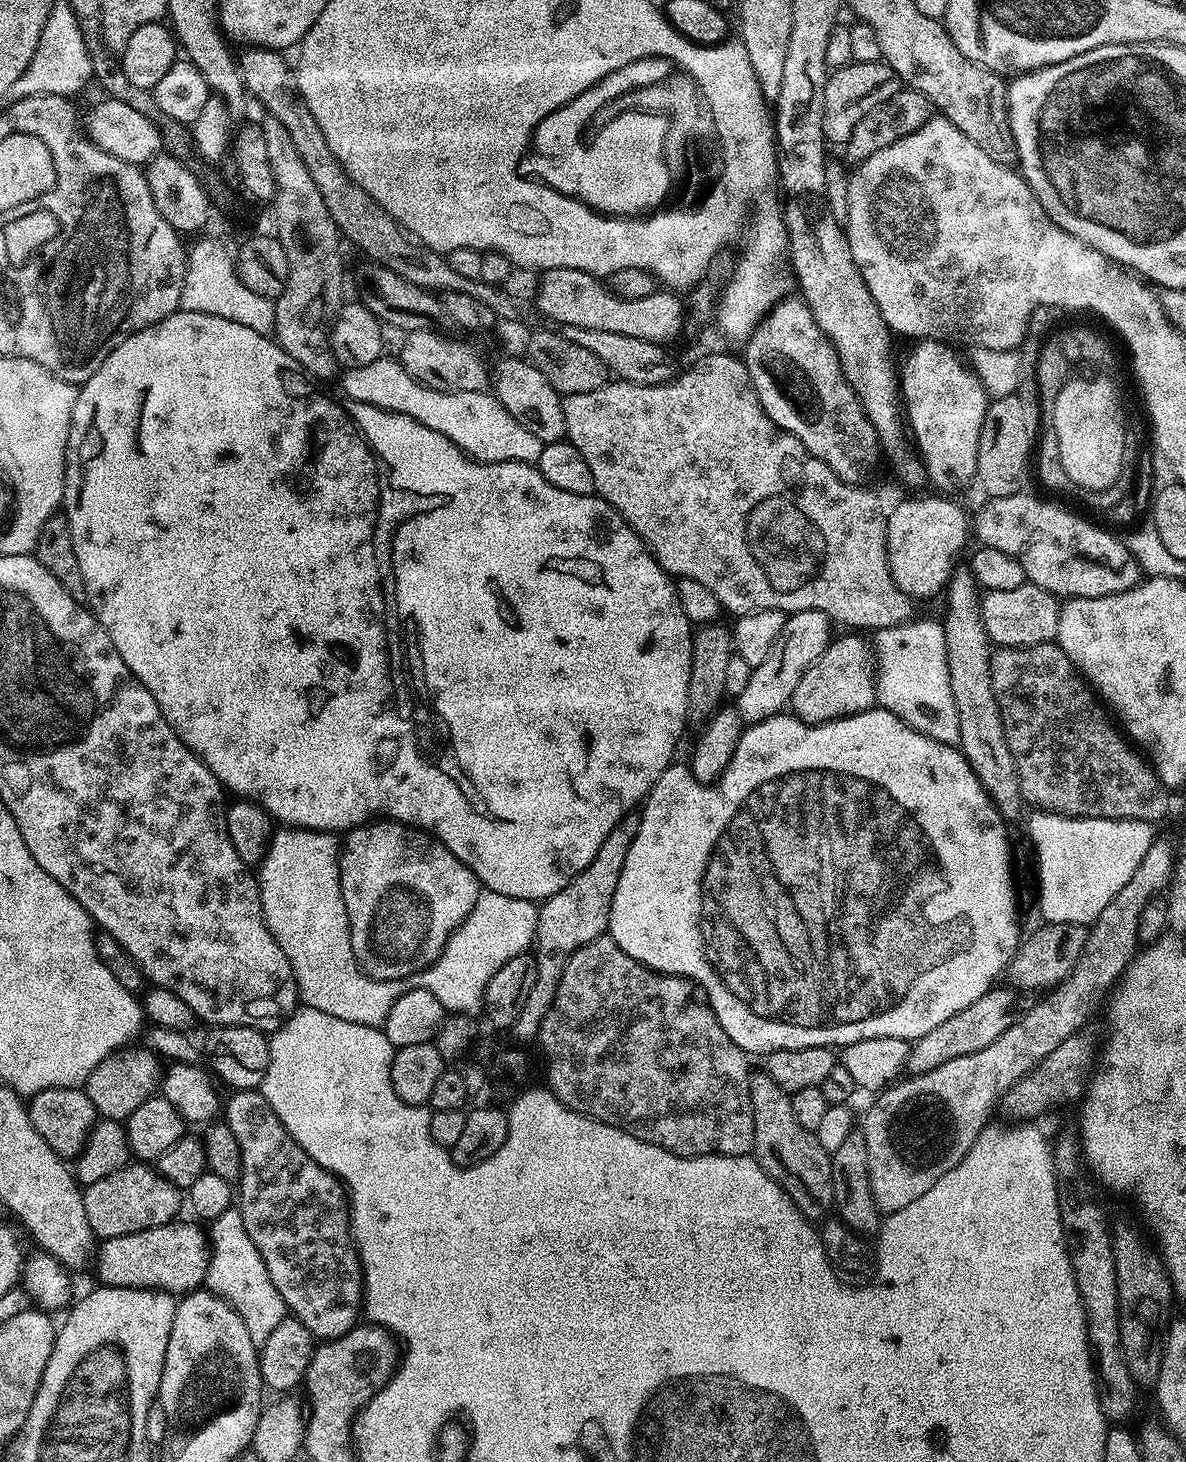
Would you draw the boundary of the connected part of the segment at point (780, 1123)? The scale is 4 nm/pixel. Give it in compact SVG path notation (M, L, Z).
M763 1074L753 1075L750 1102L754 1110L752 1152L756 1161L770 1178L774 1178L774 1182L778 1182L778 1186L782 1186L782 1190L786 1190L786 1194L790 1194L794 1206L798 1206L806 1219L823 1221L834 1208L831 1155L822 1148L816 1133L806 1130L806 1126L801 1126L798 1118L794 1118L792 1097L789 1092L782 1090L782 1086L778 1086L778 1082Z

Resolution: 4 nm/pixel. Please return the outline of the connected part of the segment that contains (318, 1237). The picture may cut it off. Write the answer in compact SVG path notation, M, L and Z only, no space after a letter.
M241 1089L235 1091L233 1096L234 1102L228 1103L225 1110L223 1107L222 1118L231 1134L237 1139L239 1152L242 1154L243 1170L240 1172L240 1179L238 1181L238 1207L242 1214L243 1225L246 1228L247 1234L250 1235L250 1240L254 1242L254 1246L258 1247L259 1253L262 1254L262 1260L266 1262L266 1270L270 1274L270 1280L274 1282L278 1294L282 1294L282 1302L285 1309L291 1313L295 1320L302 1322L302 1326L306 1326L306 1330L310 1330L313 1337L319 1338L321 1341L336 1340L339 1336L344 1336L348 1333L350 1329L357 1327L359 1320L356 1319L361 1319L362 1316L362 1273L360 1270L360 1260L356 1255L355 1247L351 1241L351 1231L348 1227L345 1189L334 1175L318 1166L294 1142L292 1136L282 1126L281 1120L274 1114L273 1108L266 1102L261 1091Z

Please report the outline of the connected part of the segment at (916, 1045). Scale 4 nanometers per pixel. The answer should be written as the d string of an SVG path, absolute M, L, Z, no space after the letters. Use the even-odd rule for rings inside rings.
M994 986L990 991L972 1002L966 1010L959 1011L942 1026L930 1030L930 1034L922 1034L922 1038L914 1041L910 1048L910 1055L906 1065L909 1073L929 1072L942 1062L950 1062L950 1058L961 1057L964 1054L972 1054L990 1046L995 1038L1000 1037L1016 1022L1019 1016L1018 996L1019 991L1011 986Z

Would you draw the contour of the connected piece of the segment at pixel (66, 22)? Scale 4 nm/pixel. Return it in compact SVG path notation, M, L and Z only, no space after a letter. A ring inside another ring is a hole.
M56 2L52 5L52 12L46 20L42 30L42 38L38 42L38 50L34 50L34 58L30 58L30 66L14 82L11 95L45 96L58 94L59 96L75 97L75 92L83 90L92 80L92 63L90 50L82 38L82 29L74 10L67 2Z

